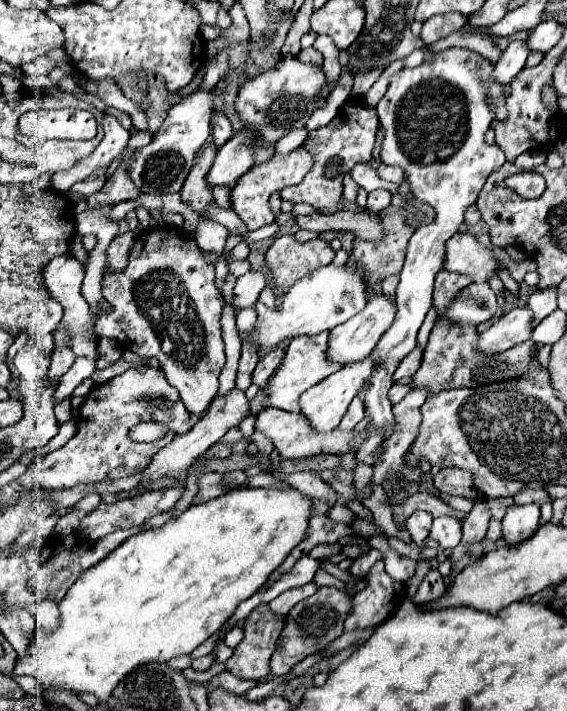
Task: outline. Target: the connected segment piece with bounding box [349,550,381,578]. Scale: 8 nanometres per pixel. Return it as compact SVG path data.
M371 550L371 552L367 552L367 554L359 556L359 558L355 558L353 564L351 564L351 568L349 568L349 572L351 572L353 576L357 576L357 578L363 578L365 572L369 570L369 566L375 564L379 558L381 558L381 552Z

